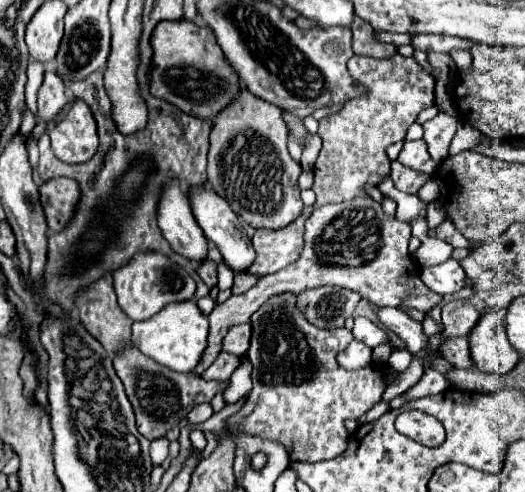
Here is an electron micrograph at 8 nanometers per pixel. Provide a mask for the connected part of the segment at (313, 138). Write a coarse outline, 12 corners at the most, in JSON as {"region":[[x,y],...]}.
{"region":[[318,135],[306,137],[302,169],[316,163],[322,141]]}

